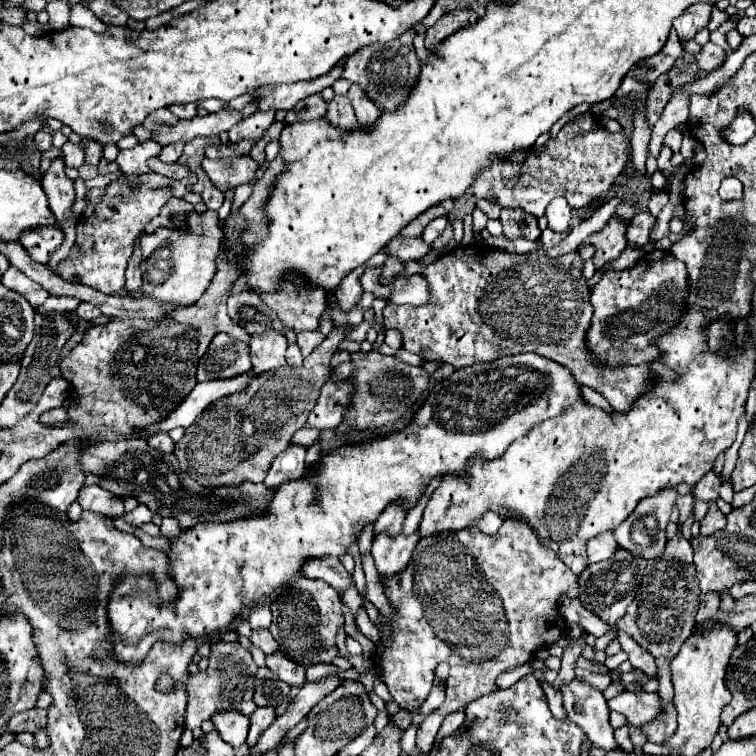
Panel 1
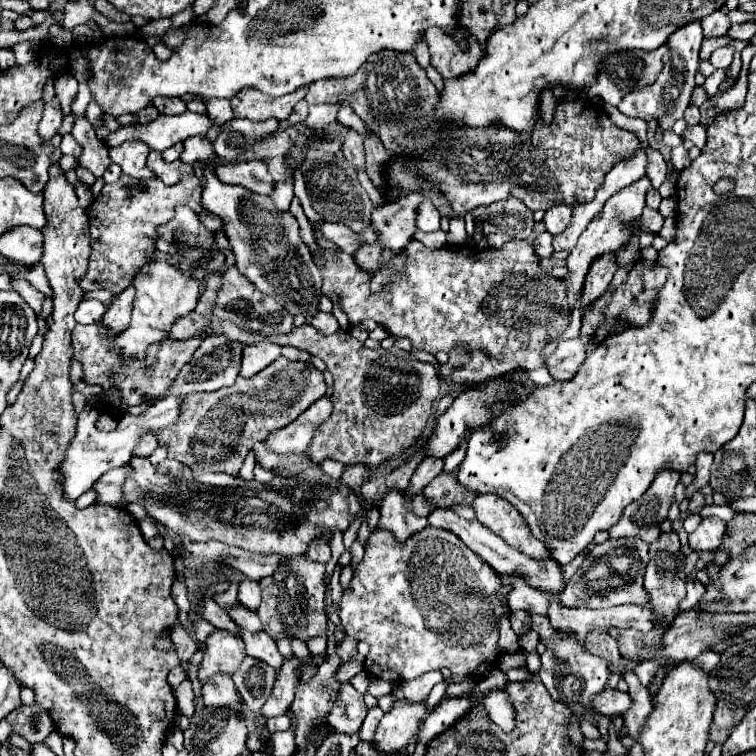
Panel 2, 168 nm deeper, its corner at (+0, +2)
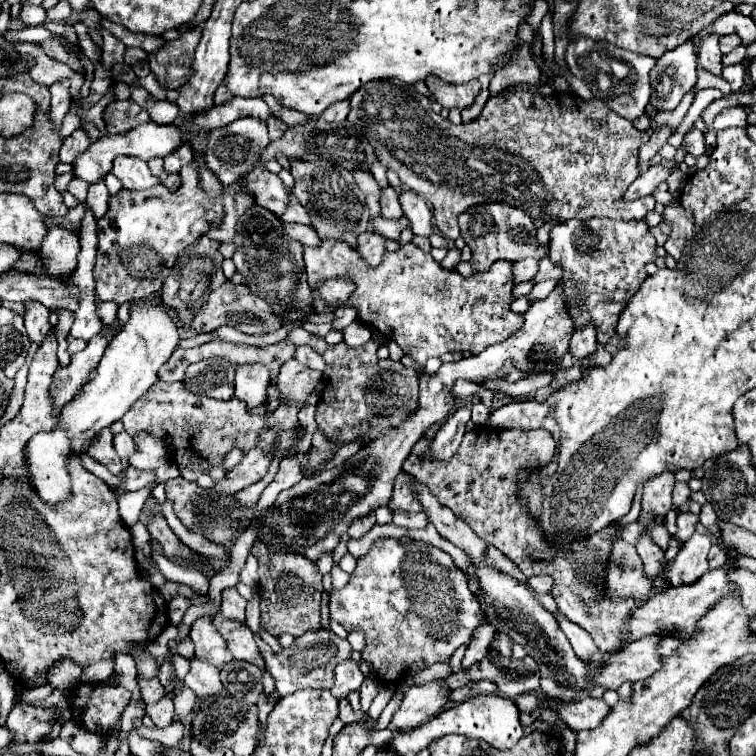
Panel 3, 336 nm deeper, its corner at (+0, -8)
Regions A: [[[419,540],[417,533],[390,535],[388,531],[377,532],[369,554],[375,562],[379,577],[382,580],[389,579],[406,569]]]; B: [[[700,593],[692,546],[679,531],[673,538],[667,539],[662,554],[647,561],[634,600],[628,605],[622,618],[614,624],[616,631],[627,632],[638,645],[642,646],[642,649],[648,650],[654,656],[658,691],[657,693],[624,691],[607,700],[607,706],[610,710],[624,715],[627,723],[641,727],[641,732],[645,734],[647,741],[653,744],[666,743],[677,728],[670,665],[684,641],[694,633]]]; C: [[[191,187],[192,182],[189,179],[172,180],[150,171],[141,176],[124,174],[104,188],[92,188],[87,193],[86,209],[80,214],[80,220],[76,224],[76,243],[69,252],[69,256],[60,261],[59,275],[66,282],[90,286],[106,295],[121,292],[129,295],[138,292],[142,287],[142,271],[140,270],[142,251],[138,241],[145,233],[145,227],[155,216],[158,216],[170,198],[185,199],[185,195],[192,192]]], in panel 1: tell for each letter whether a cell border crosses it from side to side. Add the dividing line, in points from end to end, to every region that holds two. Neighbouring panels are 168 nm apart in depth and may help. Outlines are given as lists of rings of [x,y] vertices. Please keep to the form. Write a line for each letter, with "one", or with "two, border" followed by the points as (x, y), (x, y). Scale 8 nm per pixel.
A: one
B: two, border (657, 692), (663, 708), (655, 718), (640, 726)
C: two, border (137, 243), (134, 245), (124, 270), (123, 291)

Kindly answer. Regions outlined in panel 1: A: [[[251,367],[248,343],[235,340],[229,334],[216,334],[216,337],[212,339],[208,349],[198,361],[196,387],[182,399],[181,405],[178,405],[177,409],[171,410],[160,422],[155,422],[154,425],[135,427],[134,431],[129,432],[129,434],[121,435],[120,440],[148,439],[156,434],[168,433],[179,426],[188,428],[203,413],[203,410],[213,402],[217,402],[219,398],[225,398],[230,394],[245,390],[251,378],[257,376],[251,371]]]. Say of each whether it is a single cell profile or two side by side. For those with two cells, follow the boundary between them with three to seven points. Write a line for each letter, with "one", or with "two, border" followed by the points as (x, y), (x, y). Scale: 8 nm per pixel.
A: two, border (250, 371), (234, 377), (210, 379), (197, 383)

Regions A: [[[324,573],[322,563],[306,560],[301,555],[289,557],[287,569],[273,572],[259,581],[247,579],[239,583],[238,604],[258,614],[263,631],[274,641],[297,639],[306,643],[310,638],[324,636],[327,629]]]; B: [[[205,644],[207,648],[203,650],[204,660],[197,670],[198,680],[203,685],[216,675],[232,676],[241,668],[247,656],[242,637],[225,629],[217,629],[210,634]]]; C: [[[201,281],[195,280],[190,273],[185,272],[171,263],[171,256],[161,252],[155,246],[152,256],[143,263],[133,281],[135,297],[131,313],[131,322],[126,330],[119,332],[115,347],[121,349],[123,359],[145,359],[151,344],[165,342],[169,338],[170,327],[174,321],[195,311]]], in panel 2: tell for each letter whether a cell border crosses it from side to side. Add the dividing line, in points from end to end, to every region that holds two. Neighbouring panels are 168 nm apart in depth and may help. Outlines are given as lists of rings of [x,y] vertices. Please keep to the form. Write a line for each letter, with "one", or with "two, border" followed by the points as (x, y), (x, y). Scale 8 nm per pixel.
A: two, border (259, 581), (260, 603), (257, 611)
B: one
C: one

